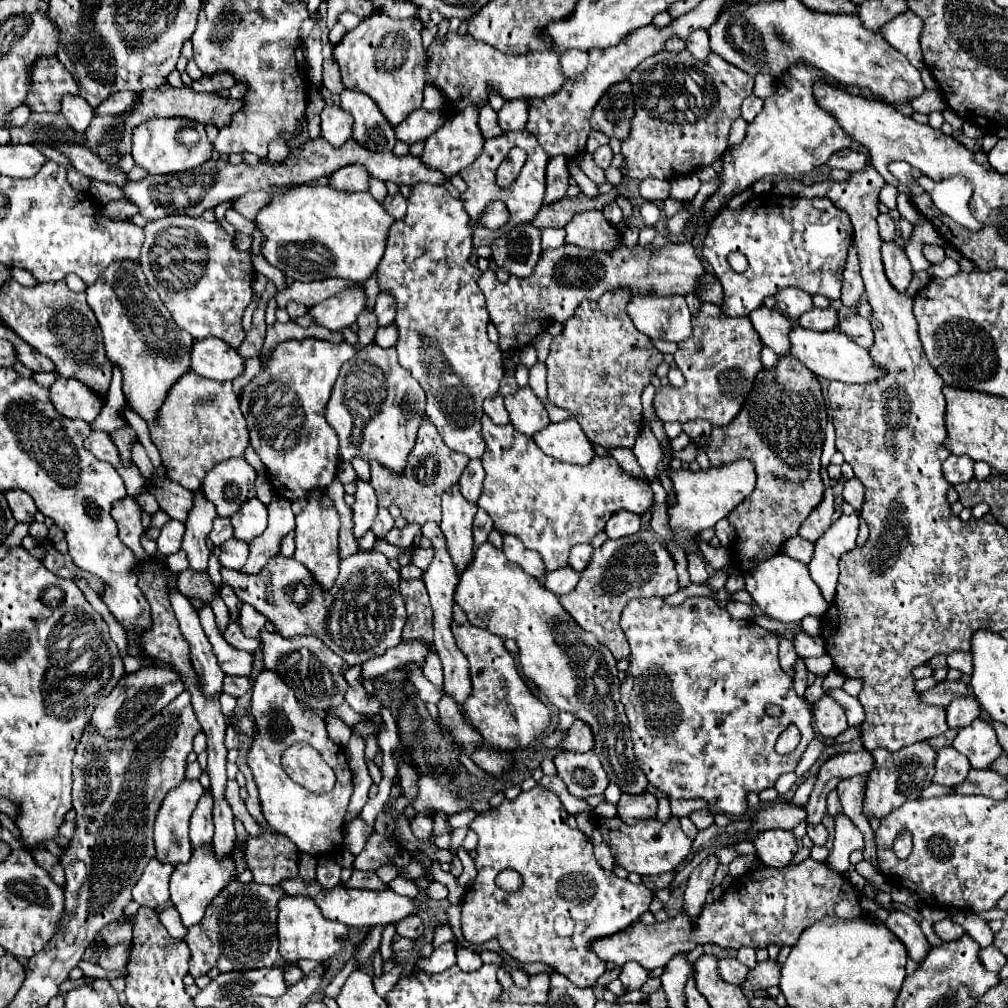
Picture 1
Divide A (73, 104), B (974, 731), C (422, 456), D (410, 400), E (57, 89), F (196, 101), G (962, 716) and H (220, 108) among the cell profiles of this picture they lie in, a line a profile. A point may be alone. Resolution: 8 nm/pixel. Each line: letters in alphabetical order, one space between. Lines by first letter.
A
B
C
D
E
F H
G

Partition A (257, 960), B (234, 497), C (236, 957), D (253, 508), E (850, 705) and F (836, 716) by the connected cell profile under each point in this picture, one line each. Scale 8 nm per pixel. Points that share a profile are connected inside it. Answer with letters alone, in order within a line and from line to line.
A C
B
D
E
F

